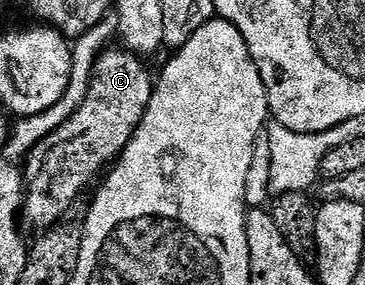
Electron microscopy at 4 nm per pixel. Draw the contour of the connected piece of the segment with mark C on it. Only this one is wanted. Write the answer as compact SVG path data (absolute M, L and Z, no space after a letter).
M123 46L105 48L91 65L88 93L82 106L34 146L22 168L26 185L22 216L36 230L47 230L61 223L76 199L101 179L105 169L119 161L146 114L146 106L150 106L154 76L144 64L147 63L141 57Z

